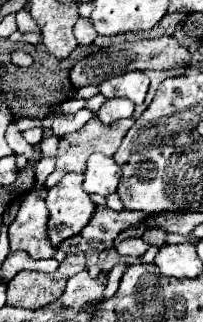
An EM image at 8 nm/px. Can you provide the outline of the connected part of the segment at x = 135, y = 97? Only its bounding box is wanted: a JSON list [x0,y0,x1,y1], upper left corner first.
[98,71,150,105]

